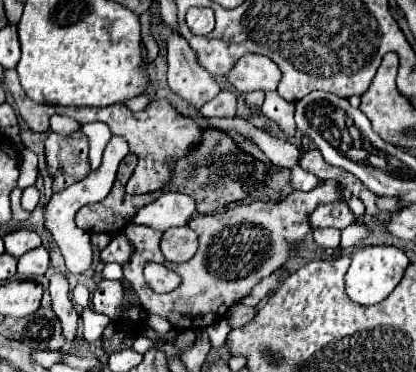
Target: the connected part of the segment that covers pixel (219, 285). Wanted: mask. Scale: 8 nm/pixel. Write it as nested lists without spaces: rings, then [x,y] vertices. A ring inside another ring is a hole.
[[[322,181],[316,189],[304,193],[304,191],[292,191],[288,193],[284,199],[278,199],[278,201],[258,201],[258,203],[250,203],[250,205],[240,205],[240,207],[234,207],[234,209],[228,209],[224,213],[214,213],[214,215],[196,215],[190,219],[190,229],[196,231],[198,235],[198,251],[196,255],[190,259],[190,261],[184,261],[184,263],[172,263],[168,259],[164,259],[160,247],[158,247],[158,229],[152,229],[152,227],[146,227],[146,225],[136,225],[136,223],[130,223],[124,233],[130,241],[130,245],[134,247],[134,253],[130,257],[130,261],[122,267],[124,271],[124,279],[128,279],[142,303],[142,307],[148,311],[148,313],[154,313],[154,315],[160,315],[164,317],[166,321],[170,321],[170,325],[176,329],[204,329],[204,327],[210,327],[214,325],[216,321],[220,321],[228,309],[232,305],[236,305],[242,297],[246,297],[264,277],[268,277],[270,273],[274,273],[276,269],[280,269],[288,257],[294,253],[294,249],[304,241],[304,237],[312,231],[310,227],[310,213],[318,207],[318,205],[324,205],[324,203],[332,203],[332,201],[344,201],[344,195],[342,195],[342,187],[338,181]],[[148,261],[156,261],[156,263],[162,263],[166,267],[170,267],[172,271],[176,271],[180,277],[182,277],[182,285],[172,291],[172,293],[164,293],[164,295],[158,295],[154,291],[150,291],[150,287],[146,285],[144,281],[144,275],[142,275],[142,267],[144,263]]]

